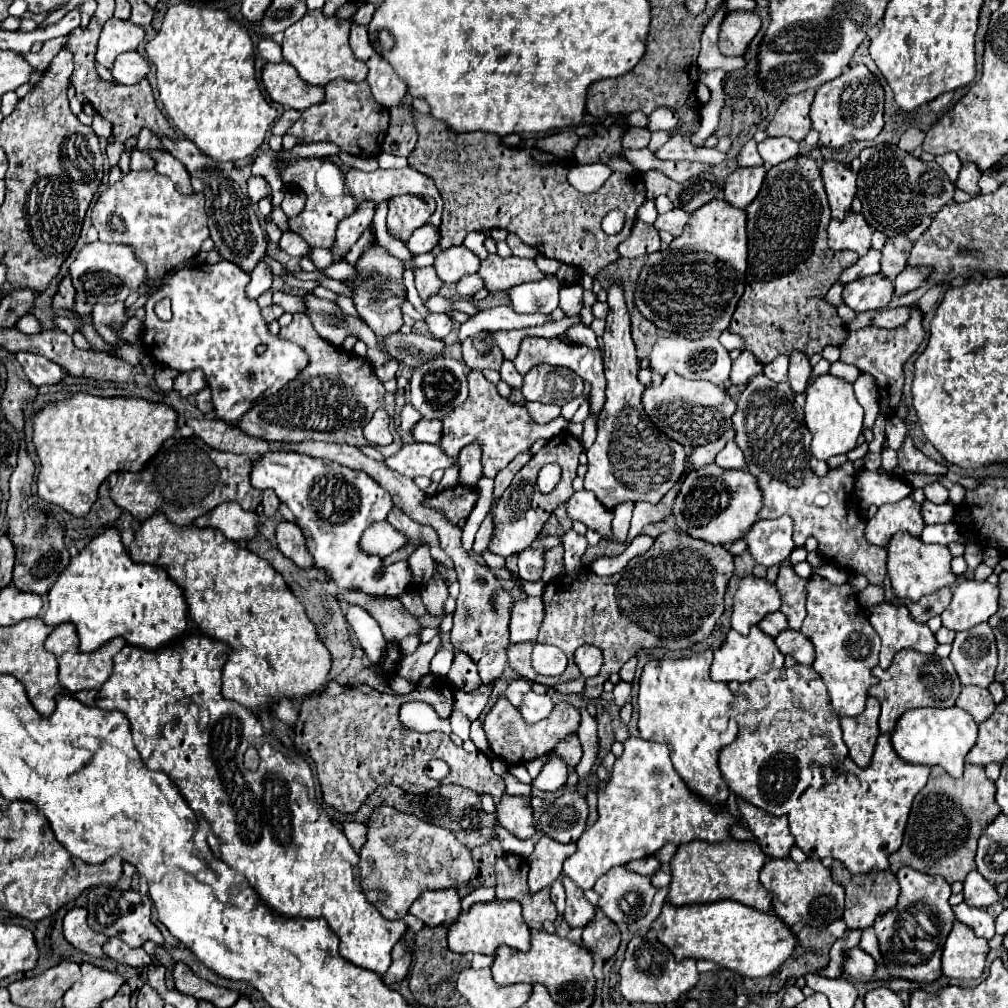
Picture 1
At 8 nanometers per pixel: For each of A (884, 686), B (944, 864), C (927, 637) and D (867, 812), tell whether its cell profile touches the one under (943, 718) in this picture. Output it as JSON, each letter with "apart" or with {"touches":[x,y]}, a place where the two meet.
{"A":{"touches":[919,707]},"B":{"touches":[948,773]},"C":"apart","D":{"touches":[901,757]}}

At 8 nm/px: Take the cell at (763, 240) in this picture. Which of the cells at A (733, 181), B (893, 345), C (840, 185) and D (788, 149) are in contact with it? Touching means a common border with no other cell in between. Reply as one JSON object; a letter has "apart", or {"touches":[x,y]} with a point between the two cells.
{"A":{"touches":[760,187]},"B":{"touches":[844,338]},"C":{"touches":[824,189]},"D":{"touches":[785,160]}}

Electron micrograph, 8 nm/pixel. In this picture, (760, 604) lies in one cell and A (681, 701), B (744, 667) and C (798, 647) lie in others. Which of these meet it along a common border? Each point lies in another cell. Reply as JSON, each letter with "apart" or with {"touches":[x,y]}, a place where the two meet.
{"A":"apart","B":{"touches":[742,633]},"C":"apart"}

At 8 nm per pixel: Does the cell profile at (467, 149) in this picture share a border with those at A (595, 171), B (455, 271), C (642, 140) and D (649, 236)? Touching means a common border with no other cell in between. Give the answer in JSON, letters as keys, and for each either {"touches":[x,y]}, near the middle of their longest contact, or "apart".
{"A":{"touches":[583,164]},"B":{"touches":[451,246]},"C":{"touches":[622,137]},"D":{"touches":[625,238]}}

